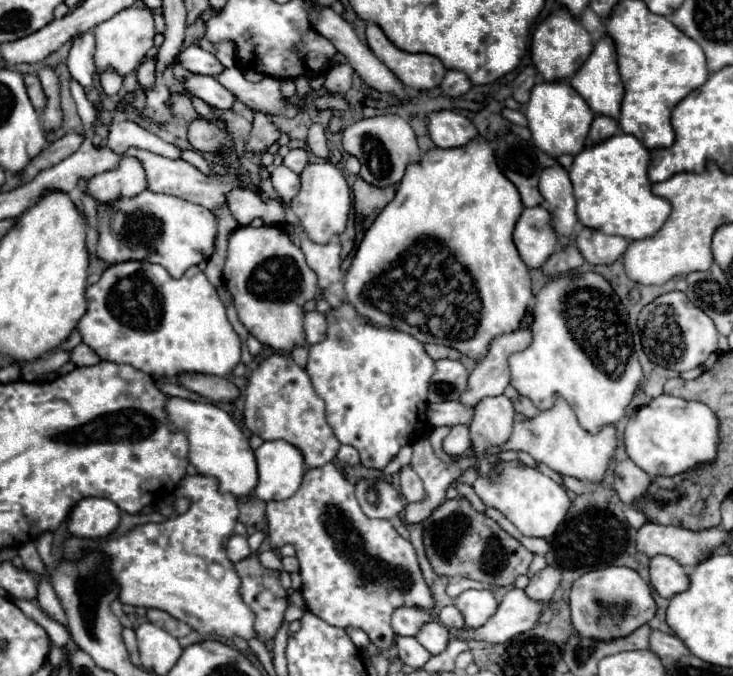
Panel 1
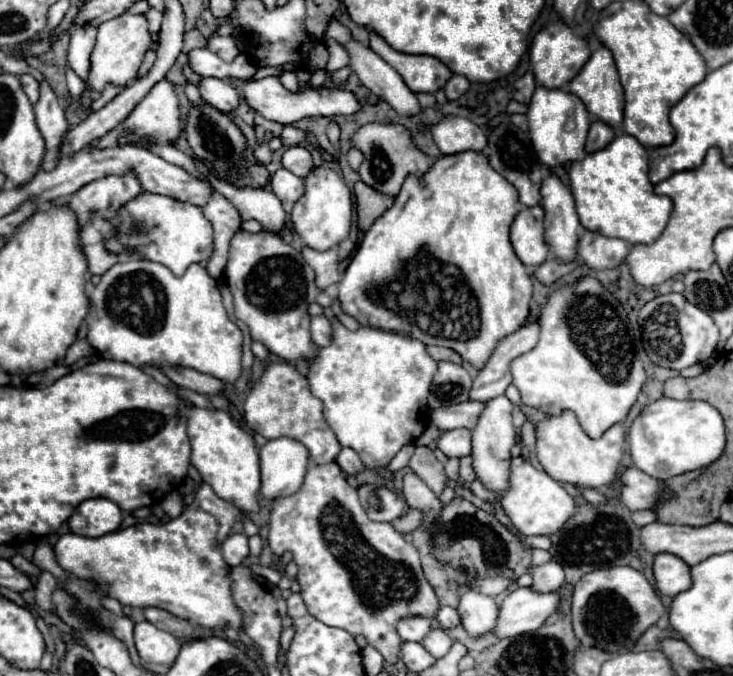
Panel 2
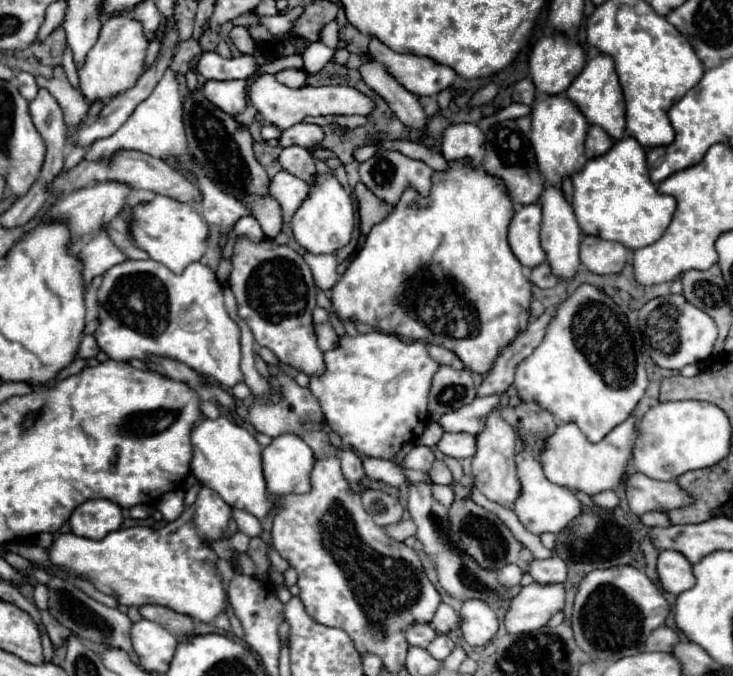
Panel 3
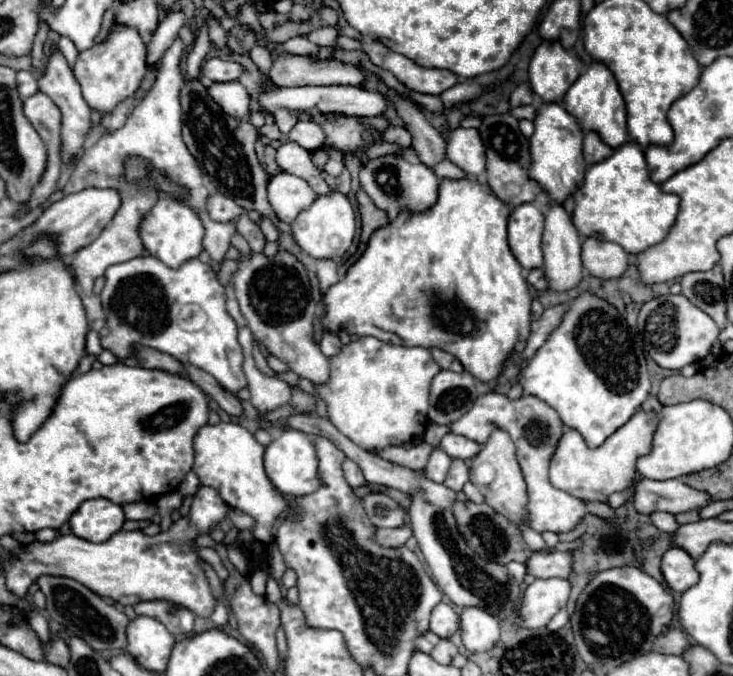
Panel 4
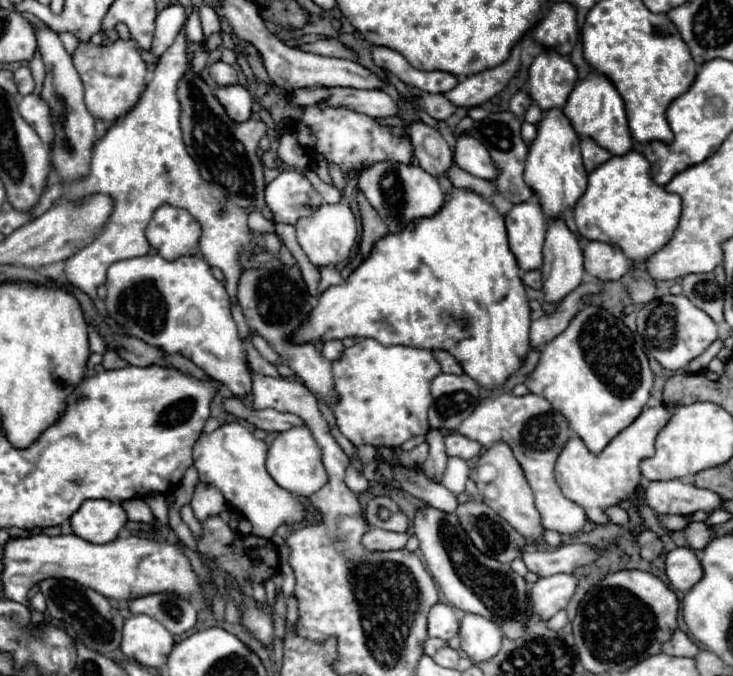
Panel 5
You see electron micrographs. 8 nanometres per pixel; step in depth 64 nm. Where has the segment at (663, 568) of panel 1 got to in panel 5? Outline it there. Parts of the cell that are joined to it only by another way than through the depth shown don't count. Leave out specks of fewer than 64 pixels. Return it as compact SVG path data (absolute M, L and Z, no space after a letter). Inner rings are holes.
M676 548L666 556L666 574L674 590L690 590L702 580L702 564L692 548Z

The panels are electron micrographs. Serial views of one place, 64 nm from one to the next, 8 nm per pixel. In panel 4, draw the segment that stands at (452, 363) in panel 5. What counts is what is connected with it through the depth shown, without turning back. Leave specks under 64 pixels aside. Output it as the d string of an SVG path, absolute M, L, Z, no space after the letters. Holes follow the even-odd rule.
M432 348L430 352L432 352L432 358L440 364L442 370L454 370L454 372L462 372L464 370L462 364L452 354L448 354L444 350L438 350L438 348Z

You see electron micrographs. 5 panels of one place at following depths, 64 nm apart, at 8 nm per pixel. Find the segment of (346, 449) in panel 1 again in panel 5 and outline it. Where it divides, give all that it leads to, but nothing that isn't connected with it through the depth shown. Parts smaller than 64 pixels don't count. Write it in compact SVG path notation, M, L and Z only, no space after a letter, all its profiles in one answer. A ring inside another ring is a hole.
M348 466L344 482L346 482L346 486L348 486L348 488L350 488L350 490L352 490L356 496L360 496L362 492L366 492L366 490L368 490L368 482L366 482L366 476L364 476L362 472L354 470L352 466Z

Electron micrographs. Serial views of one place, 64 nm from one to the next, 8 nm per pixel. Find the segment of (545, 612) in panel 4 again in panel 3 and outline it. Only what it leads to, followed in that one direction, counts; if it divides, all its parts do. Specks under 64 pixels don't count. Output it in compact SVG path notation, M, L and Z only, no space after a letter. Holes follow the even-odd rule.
M538 584L524 586L516 598L510 600L506 610L506 630L510 634L534 632L548 624L548 620L564 608L566 588L564 584Z

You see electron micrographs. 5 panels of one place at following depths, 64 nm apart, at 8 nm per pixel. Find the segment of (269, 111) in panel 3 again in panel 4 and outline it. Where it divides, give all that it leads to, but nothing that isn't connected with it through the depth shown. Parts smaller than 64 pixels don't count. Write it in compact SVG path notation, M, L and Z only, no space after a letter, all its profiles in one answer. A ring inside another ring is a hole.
M256 46L256 48L250 52L250 58L254 60L254 64L256 64L264 74L268 72L268 64L272 62L272 58L270 58L270 54L268 54L268 50L266 50L266 48ZM302 86L302 88L276 88L272 92L260 94L260 104L268 114L274 114L274 122L280 132L286 136L292 126L298 122L298 114L322 114L322 112L340 112L350 116L382 116L386 112L388 100L380 92L368 92L356 86Z

